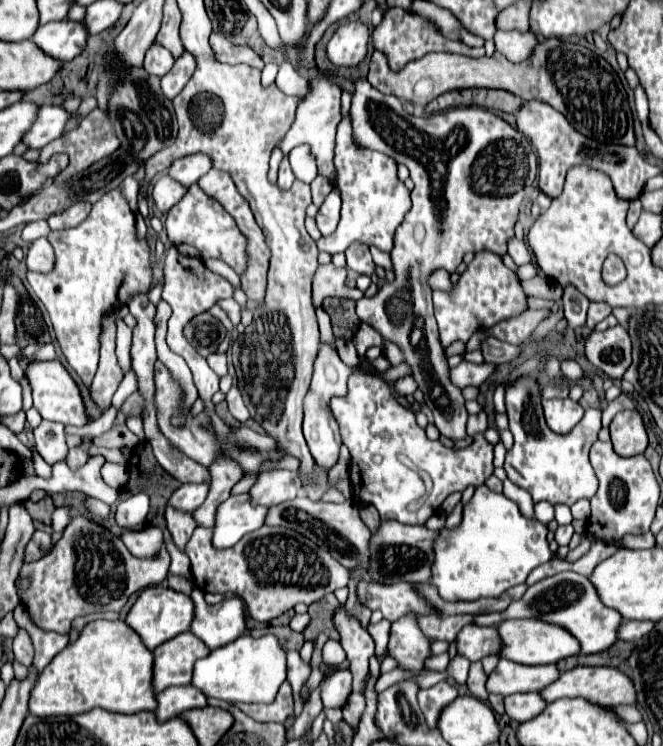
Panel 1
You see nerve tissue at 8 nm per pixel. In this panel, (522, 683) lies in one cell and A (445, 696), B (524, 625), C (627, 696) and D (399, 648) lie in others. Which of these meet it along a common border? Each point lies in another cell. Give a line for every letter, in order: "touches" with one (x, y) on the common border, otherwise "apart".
A: apart
B: touches (527, 664)
C: touches (551, 683)
D: apart

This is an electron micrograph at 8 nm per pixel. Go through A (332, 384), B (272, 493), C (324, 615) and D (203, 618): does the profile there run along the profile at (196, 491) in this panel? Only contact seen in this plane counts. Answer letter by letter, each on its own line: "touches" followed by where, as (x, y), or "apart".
A: apart
B: apart
C: apart
D: apart

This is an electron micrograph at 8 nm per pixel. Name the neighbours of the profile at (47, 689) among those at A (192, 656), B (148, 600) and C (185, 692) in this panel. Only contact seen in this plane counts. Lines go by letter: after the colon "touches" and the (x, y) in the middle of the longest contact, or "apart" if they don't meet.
A: touches (151, 673)
B: touches (137, 634)
C: touches (156, 701)

